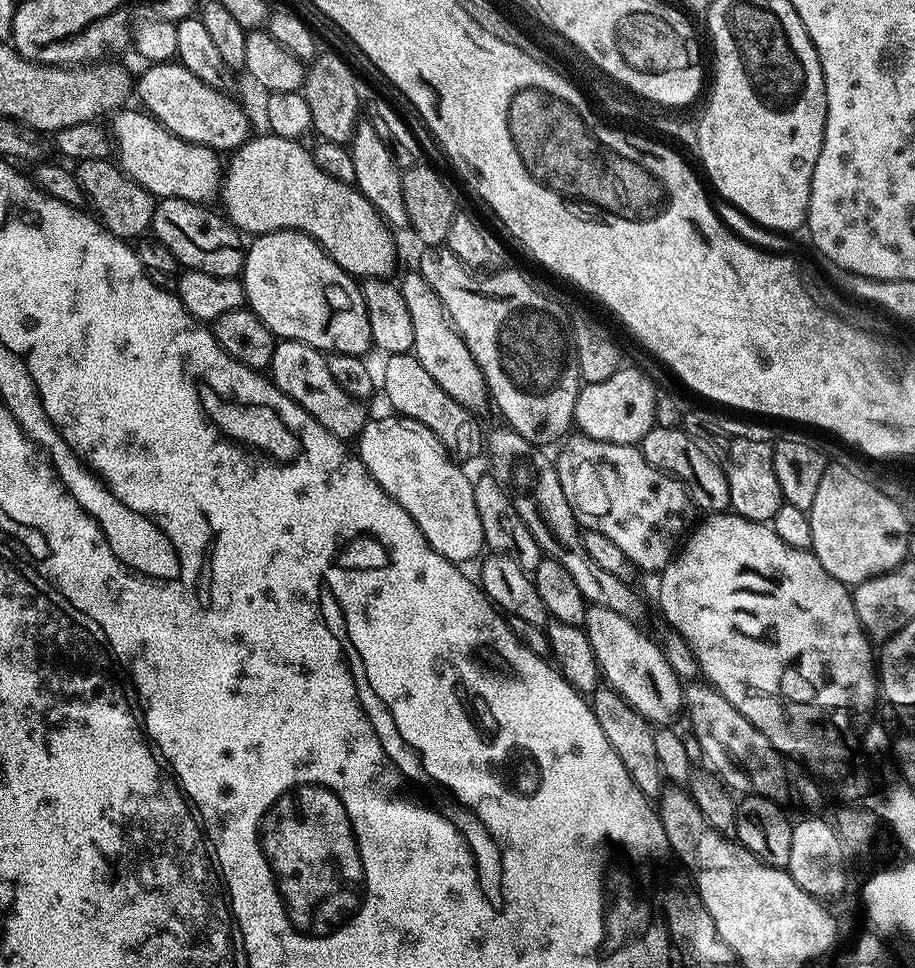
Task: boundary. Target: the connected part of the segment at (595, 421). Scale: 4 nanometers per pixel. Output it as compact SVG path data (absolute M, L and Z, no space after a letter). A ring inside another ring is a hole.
M622 366L606 382L585 383L576 399L574 424L583 435L611 444L639 445L656 424L658 388L644 372Z

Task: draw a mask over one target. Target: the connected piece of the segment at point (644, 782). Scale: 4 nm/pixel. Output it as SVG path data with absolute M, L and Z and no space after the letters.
M611 686L597 687L591 693L590 703L594 718L598 718L598 726L602 726L602 734L606 734L606 742L614 746L614 754L622 758L622 766L626 766L632 781L642 789L645 796L657 797L662 787L662 773L658 754L654 750L653 725Z

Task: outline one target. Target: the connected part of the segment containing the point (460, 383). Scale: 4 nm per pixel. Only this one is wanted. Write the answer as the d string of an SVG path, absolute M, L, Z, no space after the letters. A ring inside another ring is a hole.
M419 271L412 273L399 283L402 298L406 298L406 310L410 310L410 322L414 322L414 342L416 347L414 355L420 365L458 402L461 407L469 413L480 412L484 407L489 407L490 397L488 394L488 383L484 381L482 370L470 354L470 350L460 331L448 316L444 303L438 298L438 294L420 277Z

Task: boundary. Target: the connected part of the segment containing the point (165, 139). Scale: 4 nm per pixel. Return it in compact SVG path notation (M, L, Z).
M117 111L112 120L116 136L120 139L119 167L137 180L153 198L177 196L193 200L196 204L212 202L215 196L217 199L222 188L222 168L220 172L217 149L178 138L147 111L139 111Z

